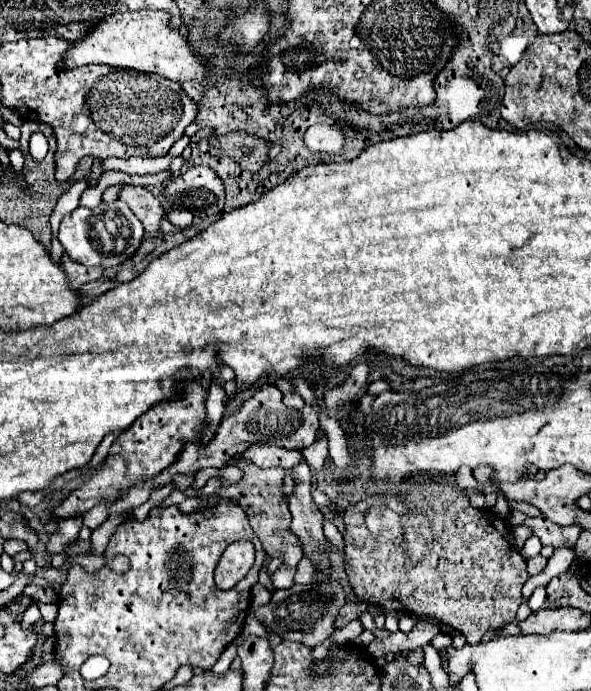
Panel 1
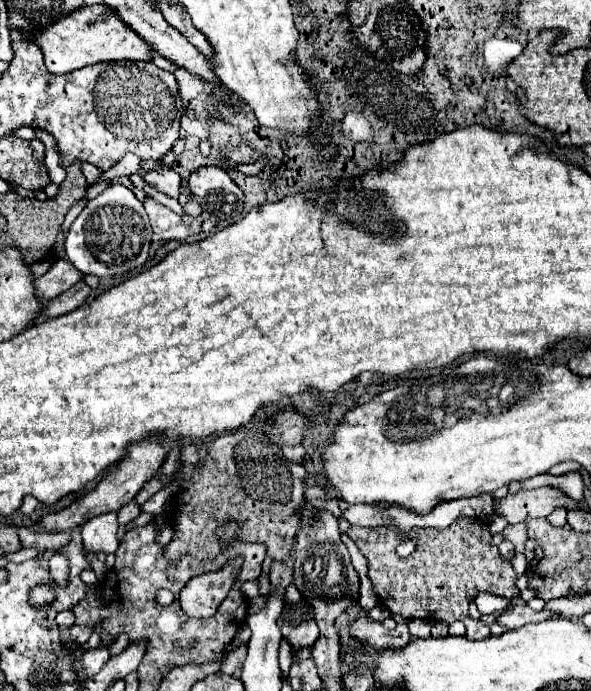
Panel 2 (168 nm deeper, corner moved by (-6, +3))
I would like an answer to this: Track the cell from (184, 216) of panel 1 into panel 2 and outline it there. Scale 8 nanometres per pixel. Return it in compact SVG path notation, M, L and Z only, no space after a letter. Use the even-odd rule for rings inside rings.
M161 168L161 170L147 172L143 176L143 180L147 180L147 184L149 186L155 186L159 192L165 192L167 196L179 200L179 194L181 194L181 178L171 168Z

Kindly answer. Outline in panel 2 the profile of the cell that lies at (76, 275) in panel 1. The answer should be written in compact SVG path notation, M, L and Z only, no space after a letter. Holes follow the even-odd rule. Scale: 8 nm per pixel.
M55 260L47 274L37 278L37 296L41 302L47 302L63 292L67 292L73 284L81 282L85 278L83 272L73 268L69 260Z

